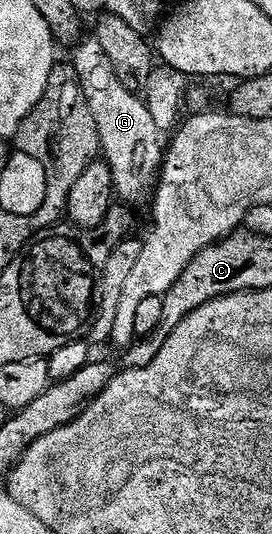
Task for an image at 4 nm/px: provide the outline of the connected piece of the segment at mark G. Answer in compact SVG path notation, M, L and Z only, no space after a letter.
M93 35L87 36L87 41L79 40L72 52L72 64L80 79L88 111L92 111L92 119L96 119L96 131L102 144L101 156L112 171L115 194L126 203L149 202L164 168L164 130L156 127L152 115L148 115L145 100L120 83L116 71L112 71L112 63L108 63L108 55L104 55L104 47L100 47Z

